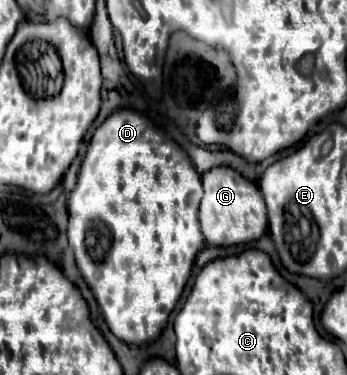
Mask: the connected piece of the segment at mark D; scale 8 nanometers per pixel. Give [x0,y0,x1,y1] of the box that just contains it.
[68,110,204,346]

